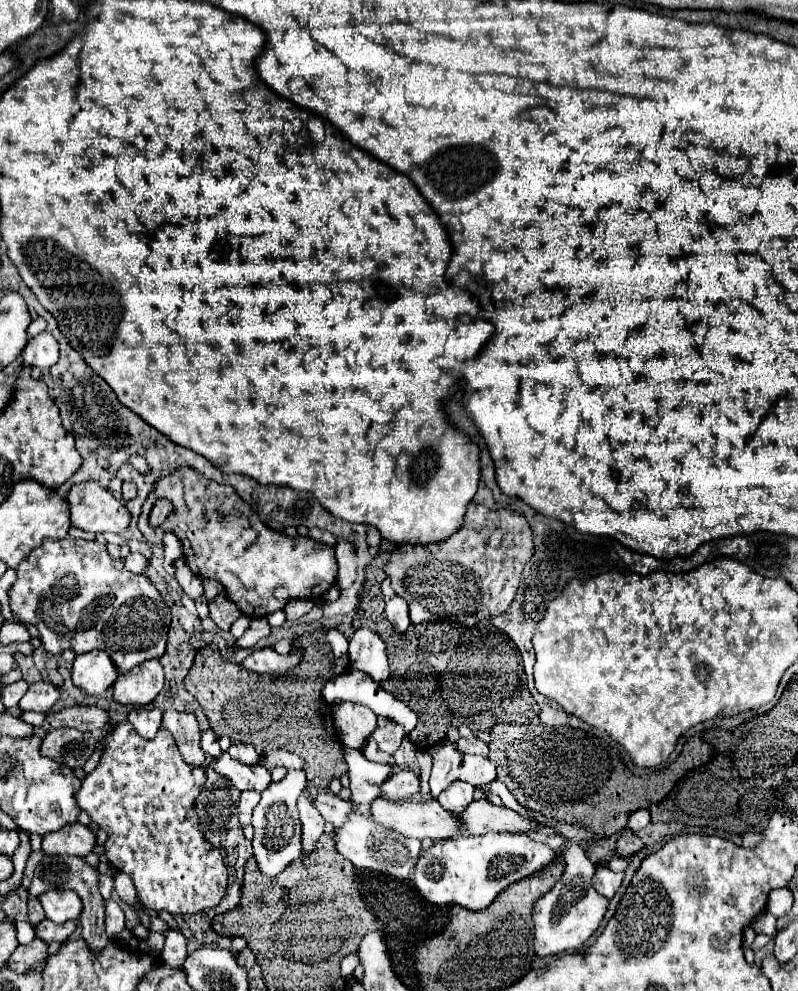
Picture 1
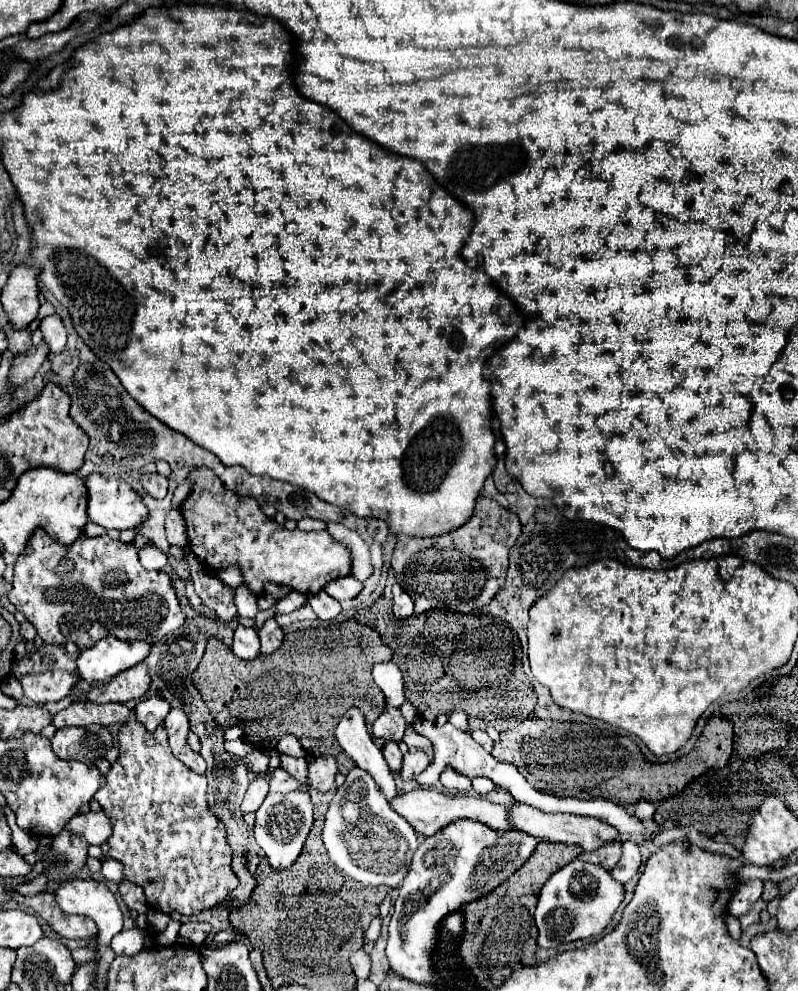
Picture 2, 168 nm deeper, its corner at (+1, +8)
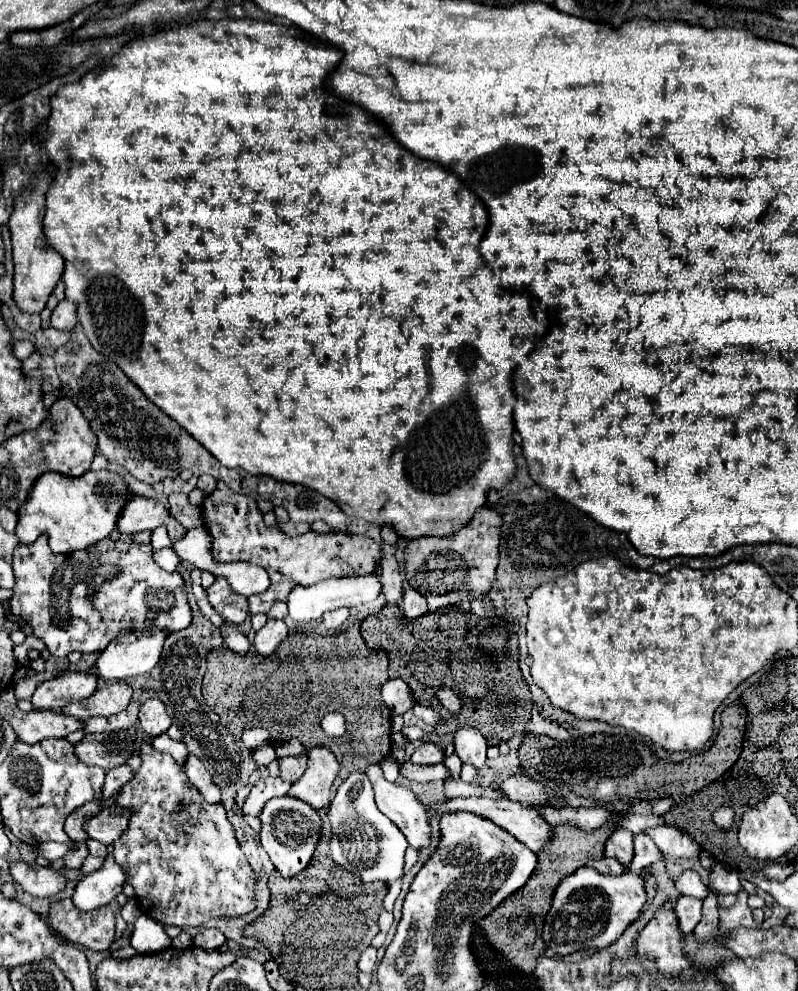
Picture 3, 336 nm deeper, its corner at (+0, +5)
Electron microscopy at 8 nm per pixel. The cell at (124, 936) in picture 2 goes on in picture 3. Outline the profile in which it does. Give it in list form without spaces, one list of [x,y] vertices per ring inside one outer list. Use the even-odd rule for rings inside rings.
[[[140,915],[134,923],[130,945],[142,955],[150,955],[150,953],[158,953],[158,951],[168,949],[170,937],[164,933],[162,923],[156,923],[148,915]]]

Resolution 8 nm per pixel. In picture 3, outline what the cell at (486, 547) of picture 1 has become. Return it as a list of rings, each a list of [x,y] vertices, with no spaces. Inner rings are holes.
[[[482,507],[476,511],[474,519],[450,537],[420,537],[410,541],[406,549],[406,579],[408,583],[426,595],[430,611],[460,603],[462,599],[476,597],[478,591],[488,593],[498,567],[498,543],[500,543],[502,519],[496,509]],[[416,543],[416,545],[414,545]],[[420,543],[420,545],[418,545]],[[422,547],[442,547],[442,549],[422,549]],[[446,547],[446,549],[444,549]],[[410,567],[418,567],[418,579],[410,579]]]

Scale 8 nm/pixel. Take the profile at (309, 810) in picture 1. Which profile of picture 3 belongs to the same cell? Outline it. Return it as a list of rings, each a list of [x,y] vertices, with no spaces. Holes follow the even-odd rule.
[[[306,753],[278,759],[278,763],[280,763],[280,773],[282,773],[280,777],[284,777],[288,783],[298,781],[298,779],[304,775],[304,771],[306,771],[306,761],[308,761],[308,755],[306,755]]]

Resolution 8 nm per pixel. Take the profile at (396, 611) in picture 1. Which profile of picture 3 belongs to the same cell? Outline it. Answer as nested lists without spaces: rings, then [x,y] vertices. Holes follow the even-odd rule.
[[[408,589],[404,593],[404,605],[402,605],[402,611],[408,619],[416,619],[420,615],[424,615],[428,611],[428,605],[426,605],[426,597],[422,593],[418,593],[416,589]]]

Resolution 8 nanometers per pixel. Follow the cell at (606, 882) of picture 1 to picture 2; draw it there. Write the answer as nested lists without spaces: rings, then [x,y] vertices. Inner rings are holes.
[[[625,842],[623,846],[623,856],[621,860],[615,864],[615,868],[611,870],[611,876],[621,882],[621,884],[627,884],[635,872],[639,870],[641,866],[641,854],[639,854],[639,846],[635,842]]]

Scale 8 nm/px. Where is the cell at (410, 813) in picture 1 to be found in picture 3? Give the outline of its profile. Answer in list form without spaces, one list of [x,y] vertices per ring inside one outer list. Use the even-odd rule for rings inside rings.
[[[458,797],[458,799],[448,799],[440,805],[436,805],[434,809],[430,809],[430,813],[452,813],[452,811],[470,811],[470,813],[476,813],[476,815],[484,815],[488,817],[490,821],[494,821],[496,825],[504,827],[508,833],[512,833],[518,841],[522,841],[530,851],[538,853],[546,843],[552,841],[552,835],[554,835],[554,829],[548,821],[544,821],[544,817],[534,809],[534,807],[524,807],[520,803],[514,803],[510,799],[488,799],[488,797]]]

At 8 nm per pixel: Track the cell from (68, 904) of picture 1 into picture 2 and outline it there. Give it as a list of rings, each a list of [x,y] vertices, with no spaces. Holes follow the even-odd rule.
[[[75,878],[59,884],[55,890],[55,902],[65,914],[89,916],[101,936],[101,946],[109,946],[111,938],[123,928],[123,914],[115,900],[115,894],[97,880]]]

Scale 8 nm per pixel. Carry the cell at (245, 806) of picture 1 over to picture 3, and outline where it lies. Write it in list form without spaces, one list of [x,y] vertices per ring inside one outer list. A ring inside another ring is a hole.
[[[266,777],[260,779],[254,789],[250,791],[246,803],[244,803],[244,815],[260,815],[264,805],[274,797],[284,797],[290,791],[290,783],[286,783],[280,777]]]

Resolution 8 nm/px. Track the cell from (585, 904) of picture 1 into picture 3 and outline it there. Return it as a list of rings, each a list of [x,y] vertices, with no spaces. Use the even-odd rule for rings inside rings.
[[[582,867],[580,871],[568,875],[568,879],[564,879],[564,883],[556,889],[544,923],[544,943],[558,957],[566,957],[576,951],[606,949],[614,945],[626,927],[640,917],[644,903],[646,887],[642,875],[622,873],[616,877],[606,877],[596,869]]]

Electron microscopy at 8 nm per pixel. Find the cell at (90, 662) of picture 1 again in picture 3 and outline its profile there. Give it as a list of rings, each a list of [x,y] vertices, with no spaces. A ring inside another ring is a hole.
[[[162,629],[122,633],[100,653],[96,673],[106,681],[144,675],[158,661],[168,633]]]

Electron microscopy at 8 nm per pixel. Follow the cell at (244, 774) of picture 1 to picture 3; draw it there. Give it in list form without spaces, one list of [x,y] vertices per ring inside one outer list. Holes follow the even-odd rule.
[[[314,747],[308,753],[308,769],[300,781],[292,785],[288,795],[298,797],[314,809],[326,809],[330,805],[330,787],[338,775],[338,761],[326,747]]]

